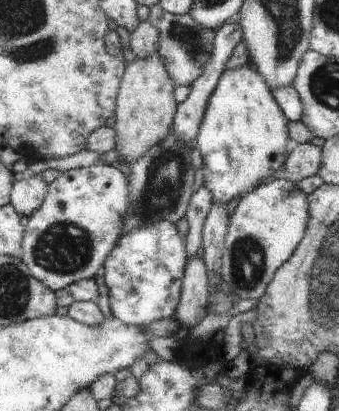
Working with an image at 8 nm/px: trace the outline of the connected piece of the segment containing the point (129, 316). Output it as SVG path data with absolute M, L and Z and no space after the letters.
M154 217L150 221L146 220L146 223L142 222L140 227L135 227L134 230L123 234L101 272L107 287L112 313L124 323L140 327L150 325L156 319L164 319L172 315L176 319L176 310L179 307L188 263L187 238L180 234L174 223L166 220L156 222Z

